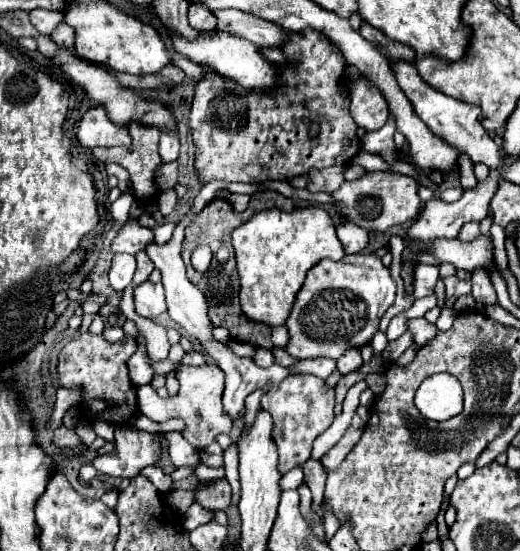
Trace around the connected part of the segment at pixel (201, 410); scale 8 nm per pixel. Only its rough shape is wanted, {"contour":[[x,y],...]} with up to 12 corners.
{"contour":[[180,365],[178,393],[162,399],[137,391],[138,409],[152,421],[182,419],[182,437],[196,451],[232,419],[222,407],[218,365]]}

